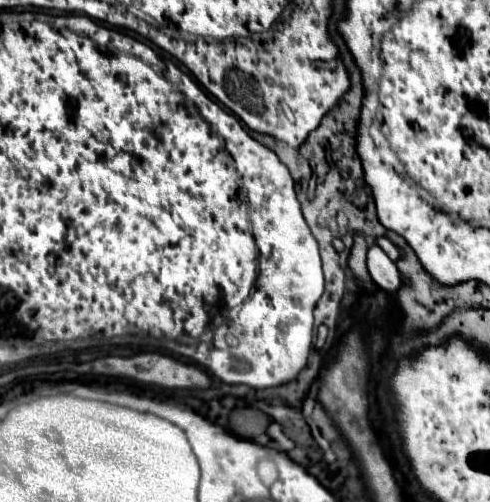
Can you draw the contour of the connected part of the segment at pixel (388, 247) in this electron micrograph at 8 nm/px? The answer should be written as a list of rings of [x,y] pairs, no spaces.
[[[380,237],[376,239],[375,242],[393,261],[396,262],[397,258],[399,259],[399,250],[397,247],[386,237]]]

